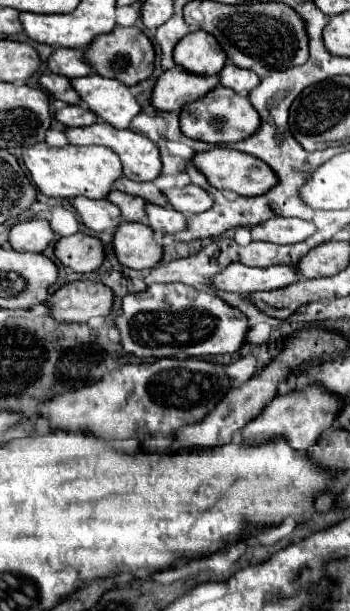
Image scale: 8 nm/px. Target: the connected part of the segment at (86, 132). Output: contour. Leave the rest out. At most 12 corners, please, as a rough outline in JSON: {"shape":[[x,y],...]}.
{"shape":[[107,123],[67,129],[71,145],[105,145],[133,181],[153,181],[159,147]]}

